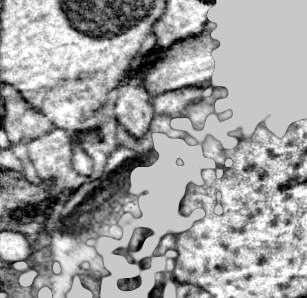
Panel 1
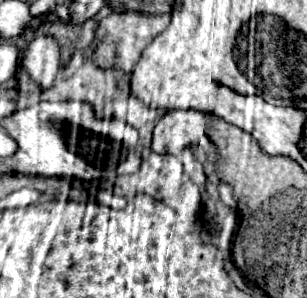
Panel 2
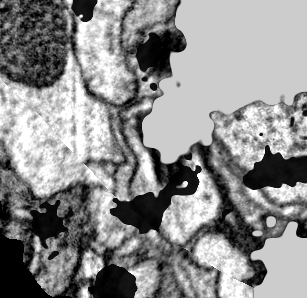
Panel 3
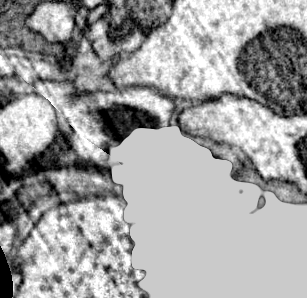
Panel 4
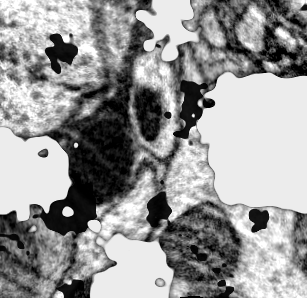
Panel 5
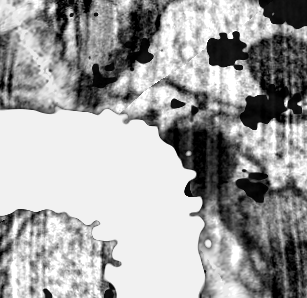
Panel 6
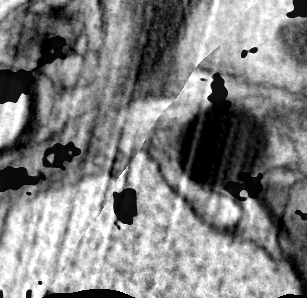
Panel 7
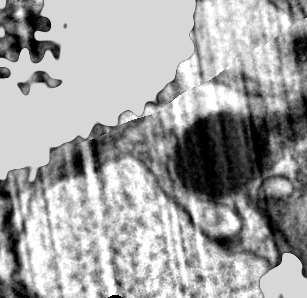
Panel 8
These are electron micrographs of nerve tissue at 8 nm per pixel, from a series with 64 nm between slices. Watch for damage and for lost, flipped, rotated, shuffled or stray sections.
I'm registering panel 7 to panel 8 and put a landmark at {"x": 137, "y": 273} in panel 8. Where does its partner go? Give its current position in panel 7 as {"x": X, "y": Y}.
{"x": 138, "y": 262}

